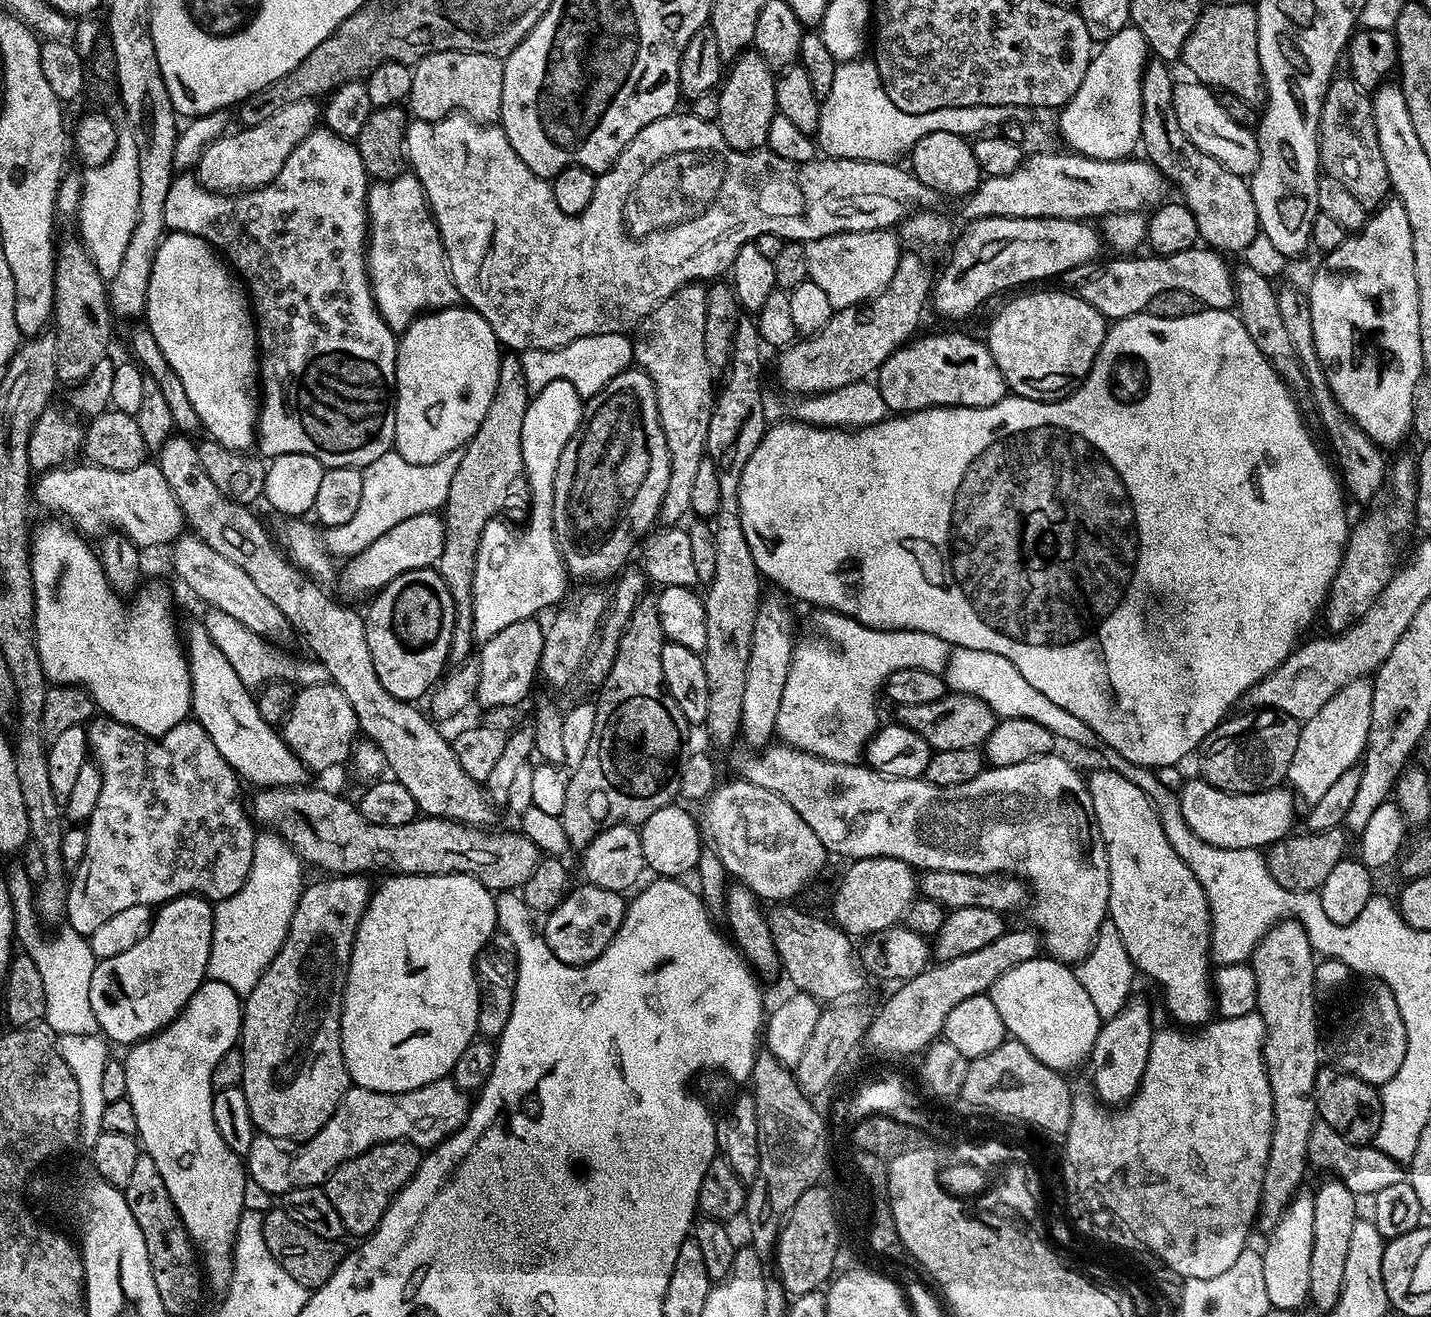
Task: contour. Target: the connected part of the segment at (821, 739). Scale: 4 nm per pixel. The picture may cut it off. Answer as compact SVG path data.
M823 610L815 613L816 617L812 620L812 633L804 641L795 645L792 653L792 665L789 667L789 680L786 682L785 693L782 697L781 710L778 711L778 720L775 731L780 734L784 740L783 743L789 748L796 748L799 752L808 752L811 756L823 757L824 748L832 748L839 742L840 736L864 736L869 735L868 724L876 720L876 708L872 705L872 699L876 696L876 687L883 685L898 670L913 668L914 670L926 670L930 674L943 677L948 671L948 657L950 655L950 646L942 638L922 634L921 632L902 632L899 630L881 630L879 628L868 628L865 624L860 624L857 620L851 620L849 616L843 616L837 612L826 612Z

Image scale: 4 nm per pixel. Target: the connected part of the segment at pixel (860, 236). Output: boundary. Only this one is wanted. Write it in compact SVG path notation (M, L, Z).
M891 231L844 233L806 246L809 279L825 290L835 311L865 305L888 290L902 263L899 237Z

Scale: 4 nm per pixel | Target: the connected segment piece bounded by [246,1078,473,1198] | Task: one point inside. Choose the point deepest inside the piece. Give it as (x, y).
(426, 1117)

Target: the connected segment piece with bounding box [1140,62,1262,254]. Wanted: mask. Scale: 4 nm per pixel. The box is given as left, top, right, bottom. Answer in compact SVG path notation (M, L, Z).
M1152 62L1144 69L1142 102L1142 152L1147 163L1164 175L1173 189L1180 188L1182 203L1194 214L1198 222L1200 239L1209 249L1221 254L1244 252L1256 239L1261 239L1262 229L1258 218L1258 206L1252 197L1249 181L1222 166L1210 154L1202 154L1190 138L1178 126L1178 114L1174 114L1174 79L1168 73L1169 65Z

